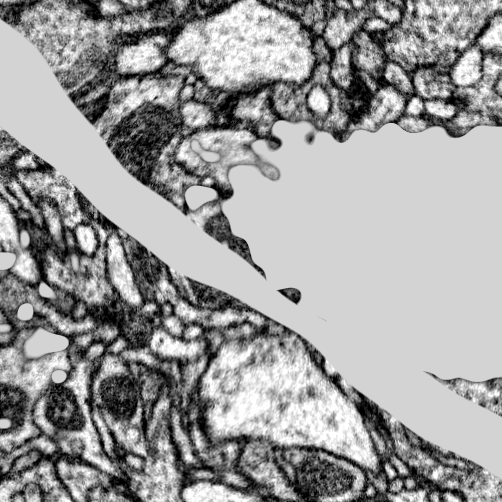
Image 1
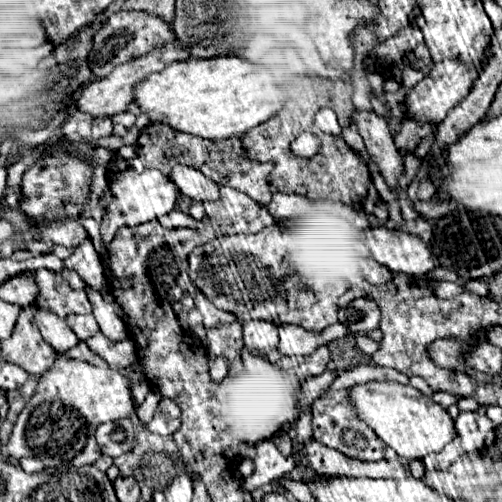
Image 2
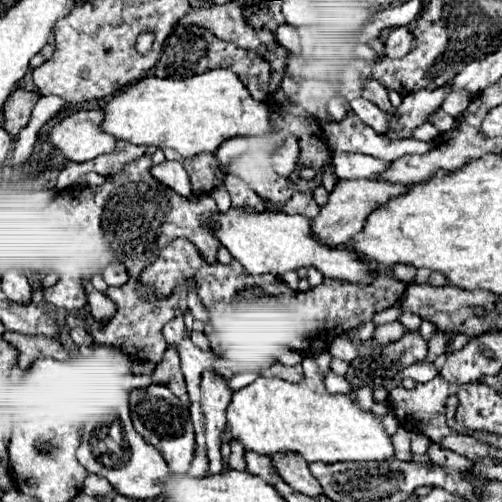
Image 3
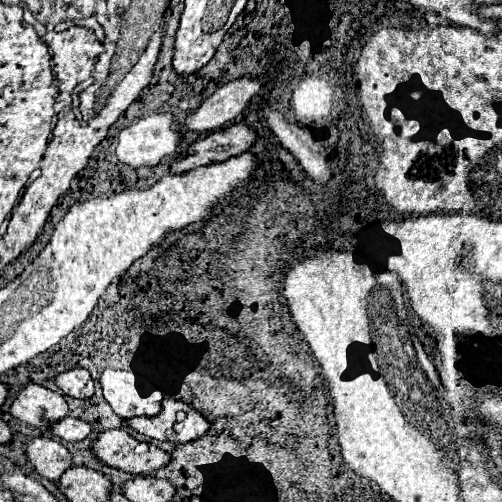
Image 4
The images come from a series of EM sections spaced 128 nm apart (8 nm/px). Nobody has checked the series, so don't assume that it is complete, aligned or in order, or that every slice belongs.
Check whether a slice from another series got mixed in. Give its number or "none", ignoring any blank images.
4

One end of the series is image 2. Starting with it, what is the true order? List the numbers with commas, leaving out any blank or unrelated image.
2, 1, 3

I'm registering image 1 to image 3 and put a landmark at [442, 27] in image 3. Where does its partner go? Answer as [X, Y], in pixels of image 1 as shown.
[442, 5]

